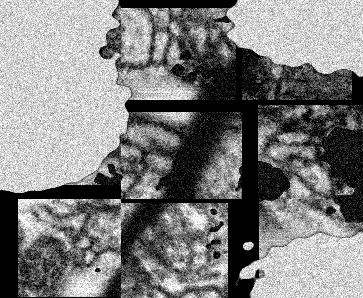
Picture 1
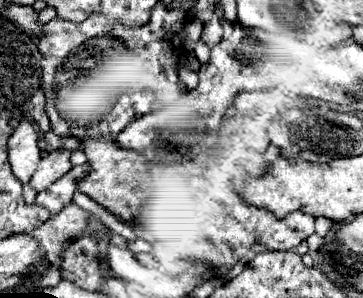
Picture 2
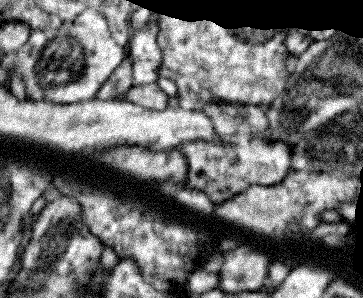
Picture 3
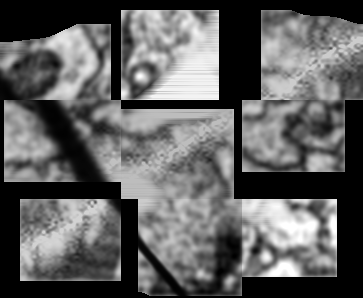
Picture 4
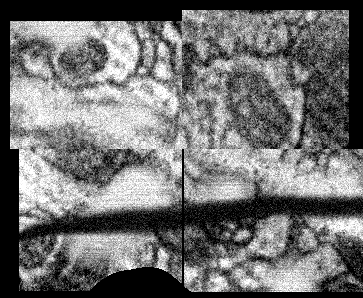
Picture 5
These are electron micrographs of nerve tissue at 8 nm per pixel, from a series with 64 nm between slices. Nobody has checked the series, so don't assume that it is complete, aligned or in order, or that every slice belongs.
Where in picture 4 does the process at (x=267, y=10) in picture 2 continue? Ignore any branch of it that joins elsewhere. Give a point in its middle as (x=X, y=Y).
(x=52, y=72)

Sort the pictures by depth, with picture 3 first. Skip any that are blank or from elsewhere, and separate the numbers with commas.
3, 4, 5, 1, 2

